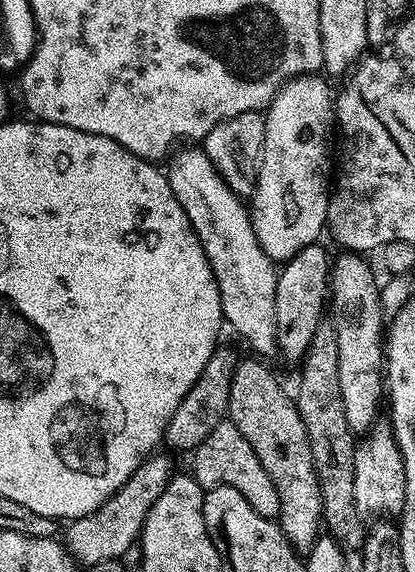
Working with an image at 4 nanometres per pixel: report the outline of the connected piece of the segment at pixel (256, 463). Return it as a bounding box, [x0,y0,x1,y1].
[192,419,280,519]

